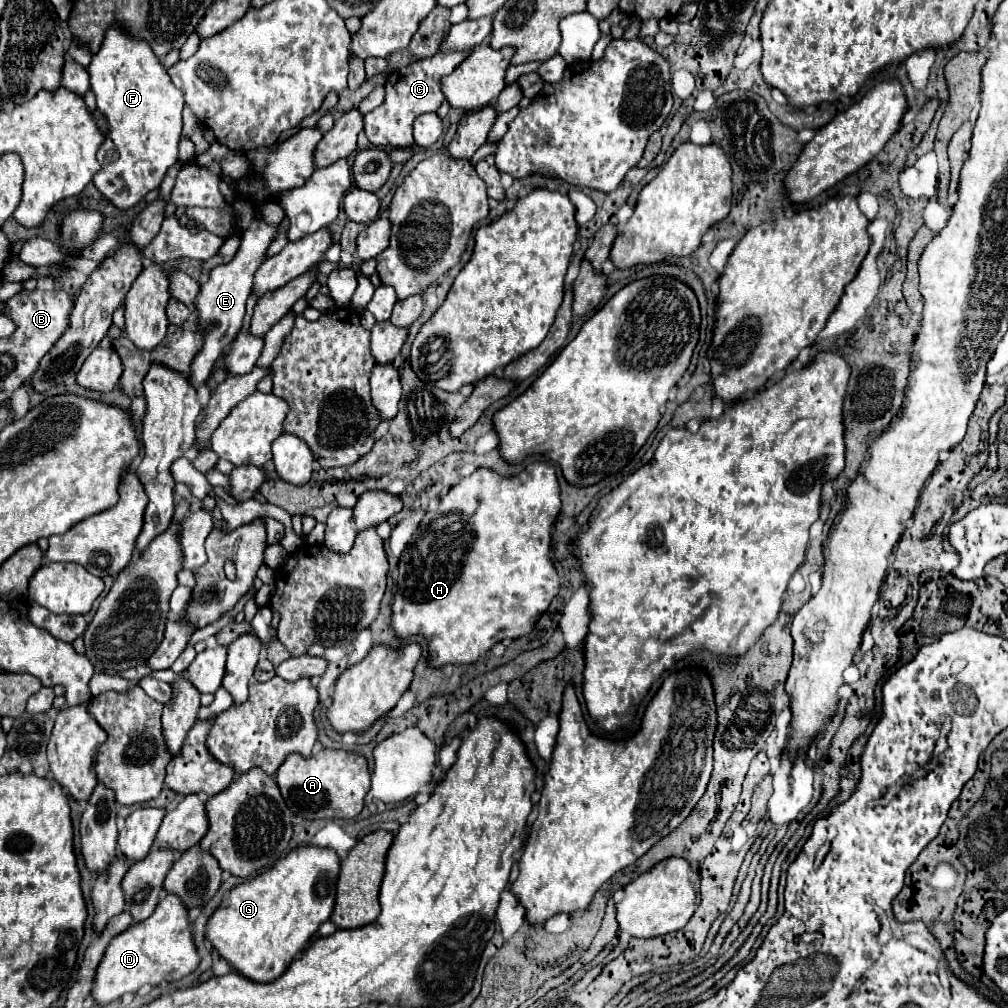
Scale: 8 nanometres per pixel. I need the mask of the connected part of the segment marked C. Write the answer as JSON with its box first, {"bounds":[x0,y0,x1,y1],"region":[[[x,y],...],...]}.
{"bounds":[364,51,468,149],"region":[[[442,51],[436,53],[432,59],[416,61],[396,73],[392,73],[386,81],[386,97],[380,107],[370,111],[364,117],[364,133],[368,141],[380,149],[398,149],[398,147],[412,147],[412,123],[420,113],[438,111],[442,105],[444,91],[442,91],[442,77],[450,75],[468,55],[464,51]]]}

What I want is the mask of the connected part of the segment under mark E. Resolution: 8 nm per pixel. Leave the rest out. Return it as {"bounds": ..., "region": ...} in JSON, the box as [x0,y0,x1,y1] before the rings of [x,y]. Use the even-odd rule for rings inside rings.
{"bounds":[188,221,280,387],"region":[[[254,221],[248,227],[248,231],[244,231],[240,249],[236,251],[234,259],[226,265],[218,265],[216,269],[212,269],[210,279],[202,285],[200,295],[196,297],[196,309],[198,309],[200,325],[206,327],[212,321],[214,329],[210,329],[206,333],[206,343],[202,347],[202,351],[196,355],[196,359],[192,361],[192,371],[190,371],[188,379],[192,379],[194,387],[200,387],[208,381],[216,361],[220,359],[220,355],[224,351],[230,349],[230,343],[240,333],[242,319],[244,319],[244,313],[246,313],[246,299],[252,293],[252,285],[254,285],[254,273],[266,261],[266,249],[278,237],[278,231],[280,231],[280,225],[268,225],[264,221]]]}

